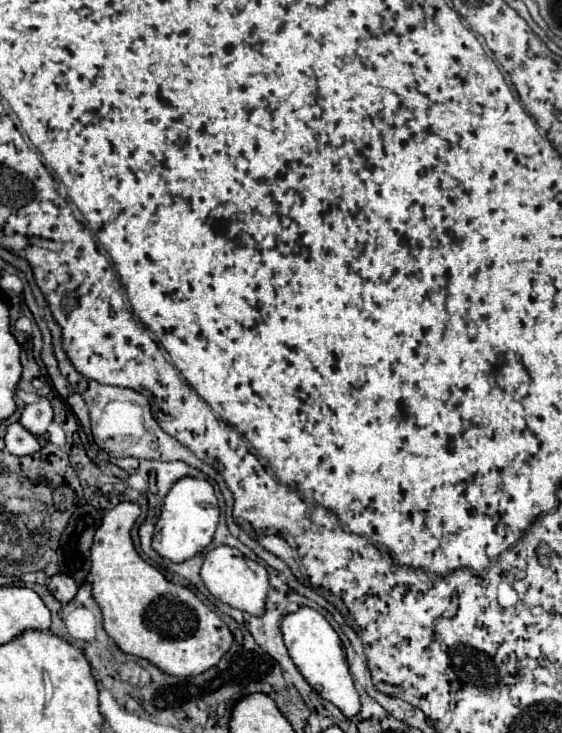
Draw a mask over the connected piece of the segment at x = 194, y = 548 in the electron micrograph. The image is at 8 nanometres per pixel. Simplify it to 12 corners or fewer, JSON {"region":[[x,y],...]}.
{"region":[[180,477],[152,549],[168,561],[202,551],[218,525],[206,479]]}

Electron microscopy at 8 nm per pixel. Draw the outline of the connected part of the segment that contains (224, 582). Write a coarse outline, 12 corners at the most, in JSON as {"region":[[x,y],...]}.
{"region":[[210,549],[200,577],[222,603],[264,613],[268,571],[238,549]]}

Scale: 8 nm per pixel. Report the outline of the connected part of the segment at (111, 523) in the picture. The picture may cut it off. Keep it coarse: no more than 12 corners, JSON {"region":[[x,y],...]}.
{"region":[[140,507],[102,513],[92,597],[122,653],[190,677],[234,637],[140,559]]}

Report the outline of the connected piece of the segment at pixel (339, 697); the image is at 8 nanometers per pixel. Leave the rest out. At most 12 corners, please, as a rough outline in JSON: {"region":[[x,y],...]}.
{"region":[[302,605],[282,619],[294,665],[346,717],[360,711],[342,641]]}

